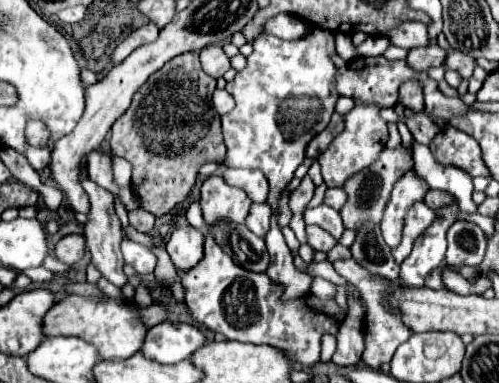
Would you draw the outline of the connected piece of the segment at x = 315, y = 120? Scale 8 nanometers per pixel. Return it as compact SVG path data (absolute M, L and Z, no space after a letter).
M314 28L300 40L282 40L278 36L262 34L252 42L252 46L254 52L246 58L246 68L226 84L226 90L236 100L236 106L232 112L222 116L222 134L228 148L224 164L228 168L252 164L252 168L258 168L266 174L270 182L266 204L272 208L270 230L264 238L270 254L270 266L266 274L274 282L286 284L284 298L298 298L310 292L312 278L296 270L292 264L292 252L284 242L282 228L278 226L278 202L282 190L294 178L296 168L302 164L308 142L328 126L336 100L340 98L340 94L334 90L334 34L322 28Z

